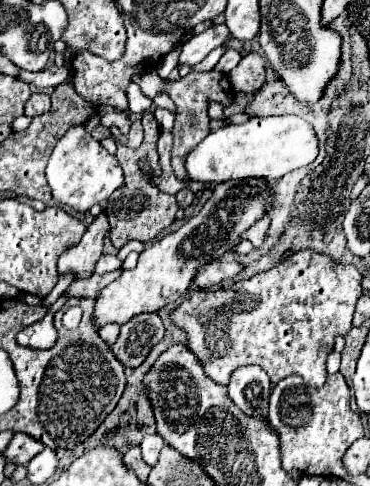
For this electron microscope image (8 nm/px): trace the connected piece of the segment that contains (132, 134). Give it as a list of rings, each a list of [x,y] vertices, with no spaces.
[[[138,118],[132,120],[132,128],[130,128],[128,134],[120,134],[120,130],[116,126],[110,126],[110,132],[112,132],[112,136],[122,146],[128,146],[128,148],[136,148],[142,142],[142,138],[144,138],[144,134],[142,134],[142,122]]]

